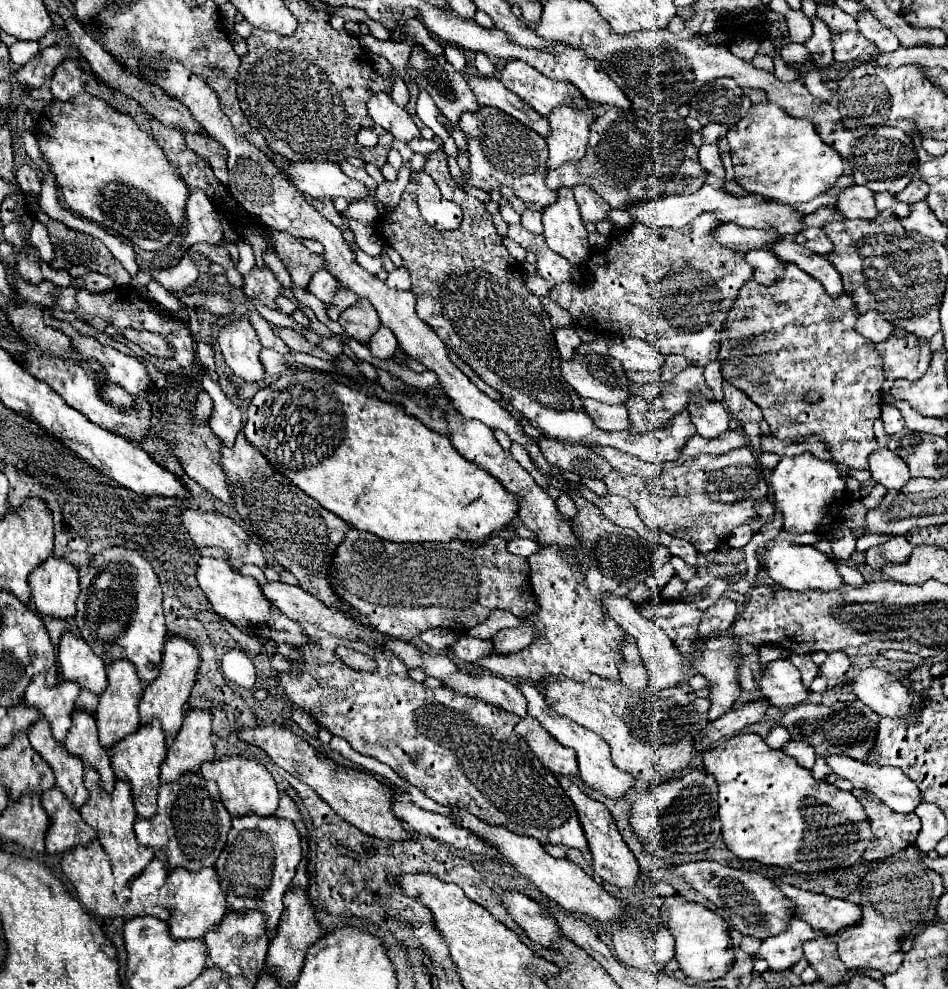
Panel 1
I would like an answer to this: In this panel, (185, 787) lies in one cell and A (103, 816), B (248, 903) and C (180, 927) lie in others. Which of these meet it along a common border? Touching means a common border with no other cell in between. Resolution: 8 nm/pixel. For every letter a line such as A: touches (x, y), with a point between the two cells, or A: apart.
A: touches (138, 840)
B: touches (225, 843)
C: touches (191, 869)

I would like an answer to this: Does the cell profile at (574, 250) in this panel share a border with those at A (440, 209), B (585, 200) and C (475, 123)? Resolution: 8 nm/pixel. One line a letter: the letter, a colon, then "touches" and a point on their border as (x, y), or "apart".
A: apart
B: touches (578, 207)
C: touches (554, 202)

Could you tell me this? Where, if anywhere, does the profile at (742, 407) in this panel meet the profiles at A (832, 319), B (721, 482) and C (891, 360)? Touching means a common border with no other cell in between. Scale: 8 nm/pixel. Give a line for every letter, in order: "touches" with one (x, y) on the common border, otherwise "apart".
A: touches (747, 396)
B: apart
C: apart

